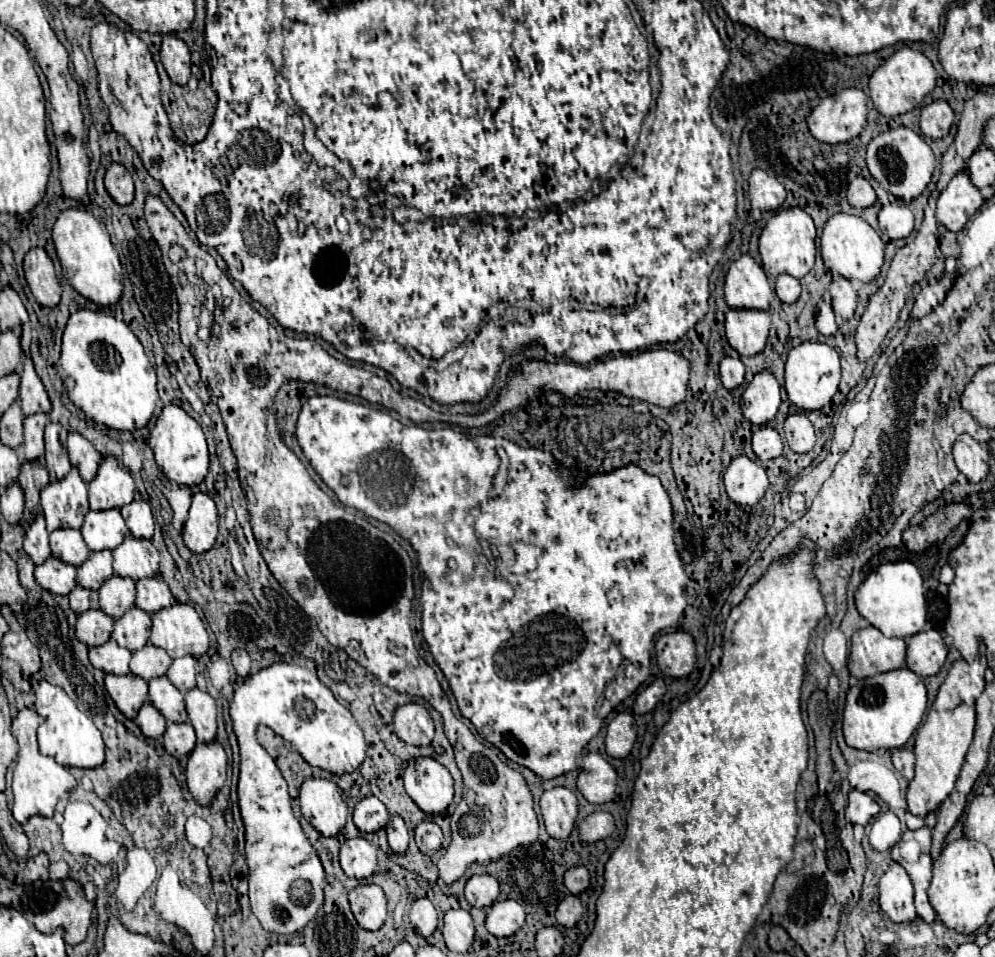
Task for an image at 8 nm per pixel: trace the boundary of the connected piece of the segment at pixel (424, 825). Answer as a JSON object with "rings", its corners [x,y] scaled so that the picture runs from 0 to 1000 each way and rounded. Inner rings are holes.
{"rings":[[[436,857],[422,859],[418,863],[416,876],[418,876],[418,882],[420,882],[422,890],[428,892],[428,894],[434,894],[444,884],[444,867],[440,865],[440,861]]]}

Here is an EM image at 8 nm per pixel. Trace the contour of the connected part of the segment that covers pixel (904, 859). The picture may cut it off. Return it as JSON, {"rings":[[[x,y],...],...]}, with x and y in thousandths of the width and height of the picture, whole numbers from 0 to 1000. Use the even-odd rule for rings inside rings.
{"rings":[[[925,865],[919,869],[909,869],[905,880],[896,884],[896,897],[911,907],[911,911],[917,917],[921,936],[921,955],[931,961],[939,963],[943,955],[935,947],[933,940],[933,928],[937,920],[937,894],[935,894],[935,880],[937,880],[937,867],[935,865]]]}

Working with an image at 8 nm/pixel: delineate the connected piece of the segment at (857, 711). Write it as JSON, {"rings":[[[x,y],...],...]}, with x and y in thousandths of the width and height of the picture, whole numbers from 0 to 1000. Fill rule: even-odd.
{"rings":[[[903,698],[868,711],[854,711],[854,721],[848,740],[848,771],[850,777],[862,784],[896,784],[907,782],[927,754],[929,742],[933,738],[931,717],[927,706],[919,704],[915,698]]]}

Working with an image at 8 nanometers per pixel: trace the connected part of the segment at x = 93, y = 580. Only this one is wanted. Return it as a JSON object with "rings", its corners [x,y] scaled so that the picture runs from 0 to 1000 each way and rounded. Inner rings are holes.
{"rings":[[[92,577],[90,583],[78,594],[78,612],[88,617],[98,617],[103,612],[103,606],[109,606],[115,602],[113,598],[113,577]]]}

